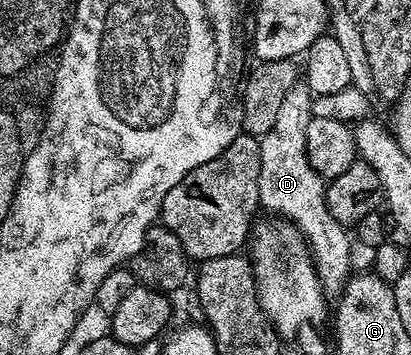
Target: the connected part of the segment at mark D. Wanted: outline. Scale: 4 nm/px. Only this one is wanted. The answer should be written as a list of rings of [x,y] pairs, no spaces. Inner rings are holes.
[[[298,84],[286,92],[286,100],[282,100],[282,109],[274,119],[274,128],[260,138],[258,192],[260,205],[272,213],[269,215],[287,220],[303,234],[320,283],[329,295],[336,296],[343,291],[344,283],[353,273],[354,242],[346,226],[330,214],[325,202],[325,179],[320,178],[314,168],[310,168],[310,160],[306,156],[306,128],[312,119],[313,97],[304,84]]]

